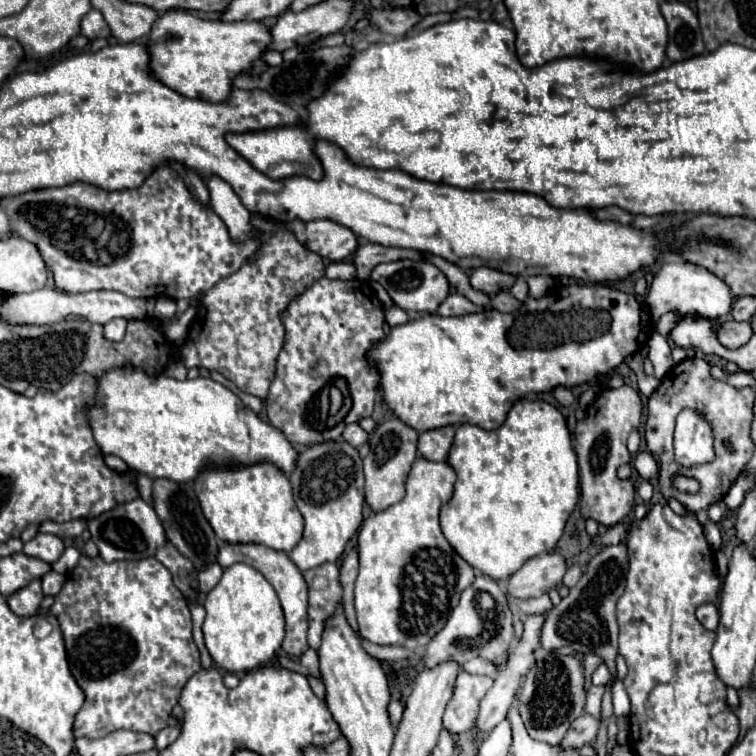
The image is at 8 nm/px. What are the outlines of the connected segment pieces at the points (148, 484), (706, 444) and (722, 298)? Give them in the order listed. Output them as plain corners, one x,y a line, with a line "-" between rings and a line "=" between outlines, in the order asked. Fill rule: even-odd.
138,475
136,477
136,485
138,485
138,491
140,491
140,497
146,503
152,503
152,483
154,483
154,479
150,479
146,475
=
680,411
674,431
674,459
682,467
704,465
714,459
714,431
702,411
=
686,260
664,263
660,267
660,271
656,273
656,277
650,285
650,291
646,295
646,305
650,309
654,323
660,319
662,313
668,313
668,311
678,313
680,317
698,315
704,319
718,319
718,317
728,315
732,301
734,301
734,297
730,293
730,287
720,277
716,277
708,269

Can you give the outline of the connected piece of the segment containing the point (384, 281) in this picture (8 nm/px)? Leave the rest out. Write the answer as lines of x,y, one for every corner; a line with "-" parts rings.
394,261
394,263
382,263
378,267
374,267
372,281
378,281
388,295
392,297
392,301
402,307
404,311
420,311
420,313
436,313
436,309
440,307
440,303
448,297
450,293
450,283
444,277
444,273
434,267
432,263
418,263
418,261

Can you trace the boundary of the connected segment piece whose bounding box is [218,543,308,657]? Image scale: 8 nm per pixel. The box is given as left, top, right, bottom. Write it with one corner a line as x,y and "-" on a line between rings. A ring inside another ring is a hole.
224,543
218,551
218,565
222,569
234,565
234,563
248,563
252,567
256,567
266,581
276,589
284,615
286,615
286,639
282,643
282,651
288,657
300,657
302,653
308,651
308,641
306,641
306,633
308,633
308,617
306,617
306,601
308,601
308,585
300,573
300,569
290,561
290,557
282,551
274,551
270,547
264,545
228,545

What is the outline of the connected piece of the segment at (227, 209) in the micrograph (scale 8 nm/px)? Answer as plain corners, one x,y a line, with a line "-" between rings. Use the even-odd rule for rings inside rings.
212,175
206,181
206,187
210,191
210,205
226,223
232,239
244,241
252,237
254,229
250,227
250,211
242,205
234,189
226,181
222,181
218,175

